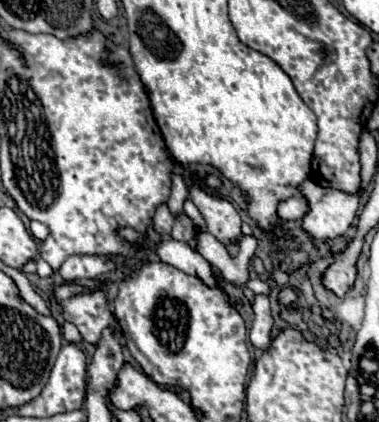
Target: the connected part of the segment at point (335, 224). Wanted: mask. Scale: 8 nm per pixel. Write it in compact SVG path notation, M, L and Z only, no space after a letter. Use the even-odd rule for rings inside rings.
M304 180L298 192L308 202L308 212L302 218L302 228L308 236L328 240L346 234L358 212L358 196L322 188L312 180Z

